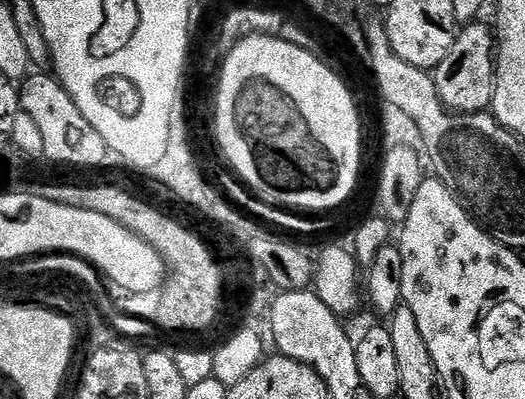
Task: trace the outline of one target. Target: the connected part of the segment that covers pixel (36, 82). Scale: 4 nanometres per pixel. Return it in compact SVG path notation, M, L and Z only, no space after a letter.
M31 72L22 79L18 87L19 108L37 123L41 137L45 139L44 155L55 162L64 162L67 166L99 166L109 158L107 142L101 140L97 128L81 116L77 104L58 77L51 72Z

